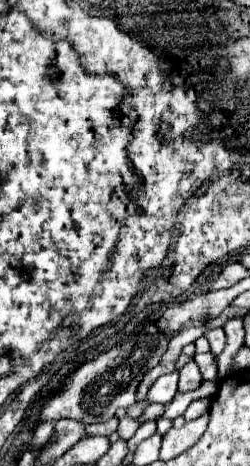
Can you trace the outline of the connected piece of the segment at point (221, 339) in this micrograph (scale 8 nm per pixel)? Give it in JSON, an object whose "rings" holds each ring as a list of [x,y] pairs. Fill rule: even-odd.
{"rings":[[[214,328],[214,330],[208,330],[204,336],[206,336],[208,342],[210,342],[210,352],[212,352],[214,356],[218,356],[218,354],[224,350],[224,344],[226,344],[224,330],[222,330],[222,328]]]}

